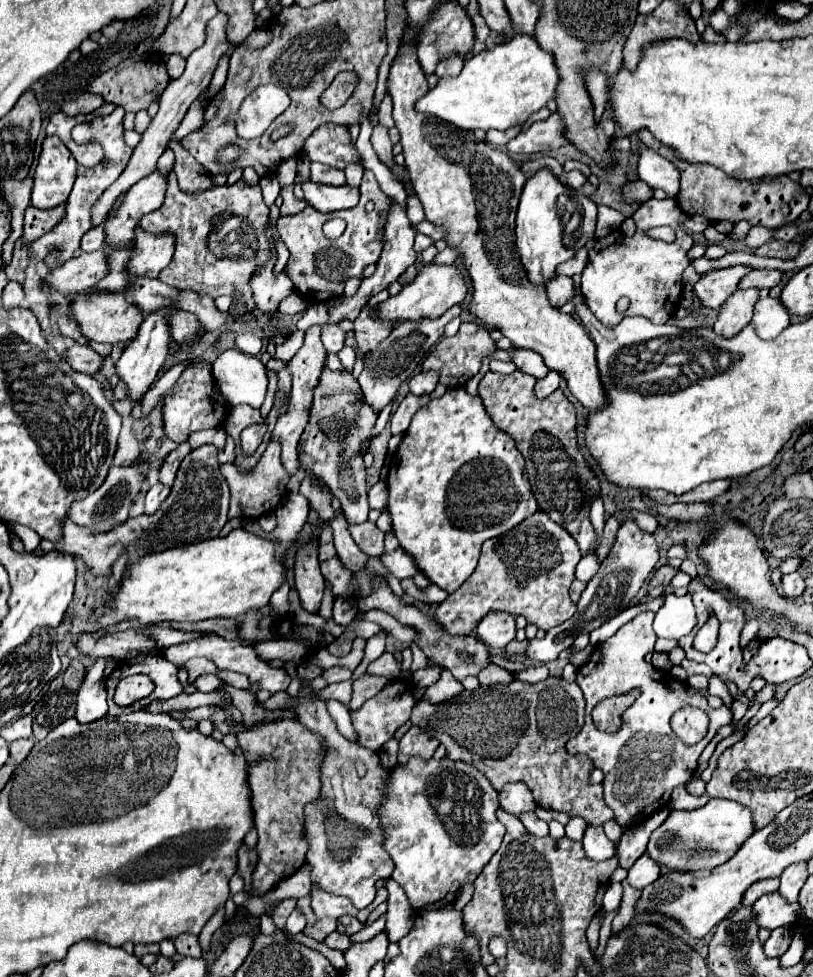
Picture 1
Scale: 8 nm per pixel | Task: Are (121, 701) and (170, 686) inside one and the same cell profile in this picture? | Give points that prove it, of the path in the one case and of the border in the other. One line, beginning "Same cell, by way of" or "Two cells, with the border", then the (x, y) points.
Two cells, with the border (142, 675), (147, 675), (154, 682), (155, 685), (155, 689), (152, 691), (152, 694), (148, 698), (142, 699)

